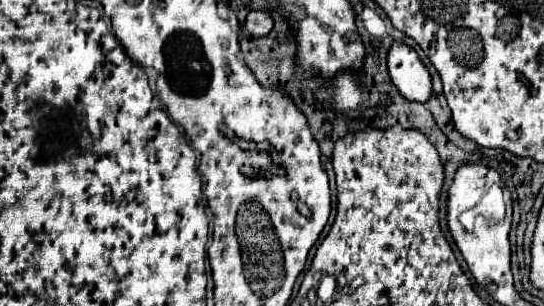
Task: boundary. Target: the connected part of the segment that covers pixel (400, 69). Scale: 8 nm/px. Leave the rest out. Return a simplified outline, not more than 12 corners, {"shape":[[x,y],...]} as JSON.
{"shape":[[392,44],[388,72],[406,100],[428,102],[430,72],[408,44]]}

